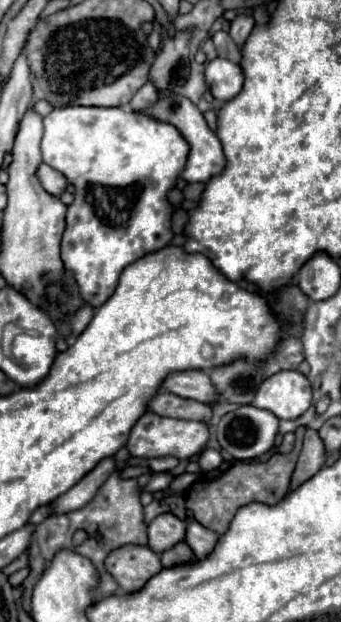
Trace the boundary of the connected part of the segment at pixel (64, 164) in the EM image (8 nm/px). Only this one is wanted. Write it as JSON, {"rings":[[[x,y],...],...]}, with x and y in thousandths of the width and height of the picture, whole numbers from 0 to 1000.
{"rings":[[[182,172],[129,188],[129,262],[188,278],[223,301],[217,326],[199,333],[194,346],[182,420],[188,429],[217,439],[240,477],[252,477],[276,497],[340,468],[364,429],[499,391],[499,326],[487,323],[487,307],[516,294],[522,278],[545,262],[545,246],[545,227],[534,227],[534,217],[510,201],[405,188],[405,182],[364,178],[358,172]]]}

